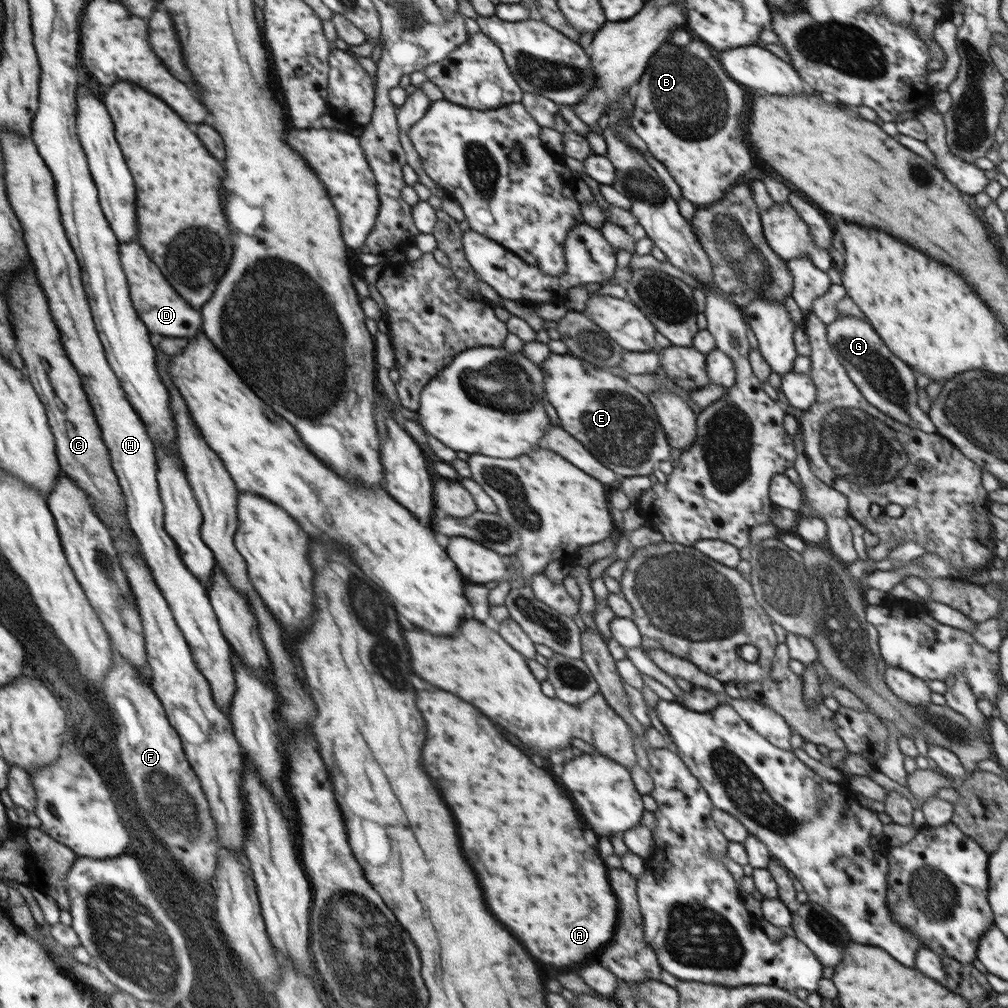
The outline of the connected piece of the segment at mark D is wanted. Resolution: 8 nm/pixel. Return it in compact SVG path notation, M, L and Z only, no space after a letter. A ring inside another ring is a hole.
M138 242L120 243L120 257L121 265L128 276L133 306L145 321L150 334L155 335L157 338L160 336L180 338L196 336L198 330L200 330L200 324L202 324L201 311L186 304L176 294L176 290L160 274L158 266L154 262L150 262L150 258L146 256L144 248L138 246Z

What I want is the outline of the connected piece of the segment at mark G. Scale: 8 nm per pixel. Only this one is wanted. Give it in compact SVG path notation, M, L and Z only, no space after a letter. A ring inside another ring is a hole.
M840 315L834 322L827 324L827 341L832 346L834 355L846 369L850 380L872 406L902 424L925 433L937 432L929 414L919 407L915 369L910 368L896 355L892 355L867 319Z

